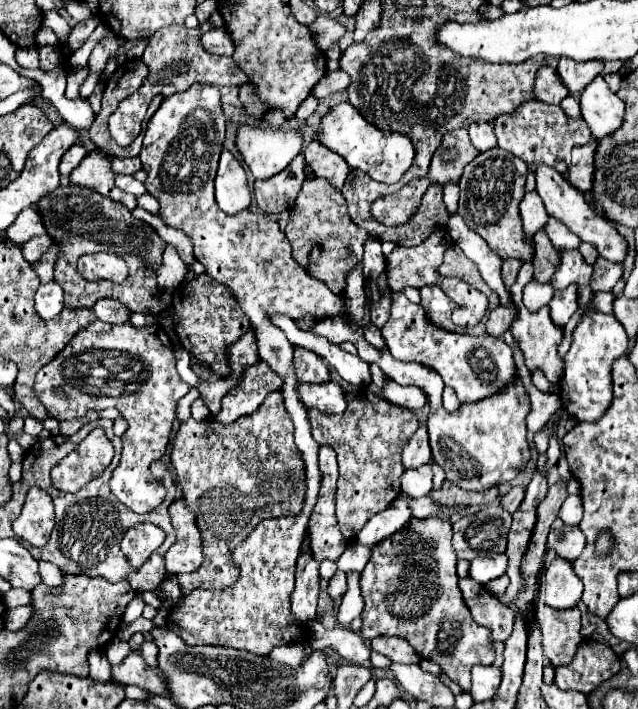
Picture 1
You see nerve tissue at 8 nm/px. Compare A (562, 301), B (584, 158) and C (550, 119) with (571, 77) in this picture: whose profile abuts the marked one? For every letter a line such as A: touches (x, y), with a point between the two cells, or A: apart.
A: apart
B: apart
C: apart

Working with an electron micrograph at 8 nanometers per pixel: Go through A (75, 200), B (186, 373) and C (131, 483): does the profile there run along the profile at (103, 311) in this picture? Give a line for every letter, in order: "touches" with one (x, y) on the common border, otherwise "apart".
A: touches (115, 300)
B: apart
C: touches (110, 322)

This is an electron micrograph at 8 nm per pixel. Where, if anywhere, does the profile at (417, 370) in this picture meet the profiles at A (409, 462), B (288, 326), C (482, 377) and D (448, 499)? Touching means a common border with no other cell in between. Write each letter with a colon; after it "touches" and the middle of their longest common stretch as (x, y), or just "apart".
A: touches (428, 442)
B: touches (323, 337)
C: touches (416, 362)
D: touches (469, 490)

